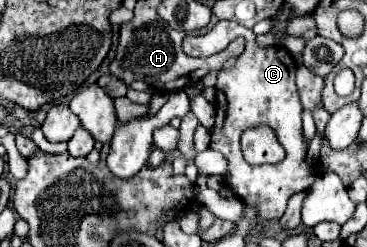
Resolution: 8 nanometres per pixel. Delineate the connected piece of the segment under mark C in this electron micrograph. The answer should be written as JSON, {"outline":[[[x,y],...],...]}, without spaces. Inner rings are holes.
{"outline":[[[255,40],[247,42],[245,52],[237,58],[231,70],[221,70],[217,78],[215,96],[215,126],[211,130],[209,148],[221,152],[229,160],[229,172],[225,184],[247,204],[257,204],[261,220],[280,219],[287,208],[289,196],[299,190],[307,190],[315,182],[315,168],[307,162],[307,142],[301,130],[301,102],[295,86],[297,64],[285,48],[271,46],[261,48]],[[259,124],[269,124],[279,142],[283,144],[287,156],[279,164],[251,166],[243,160],[239,138],[243,130]]]}

